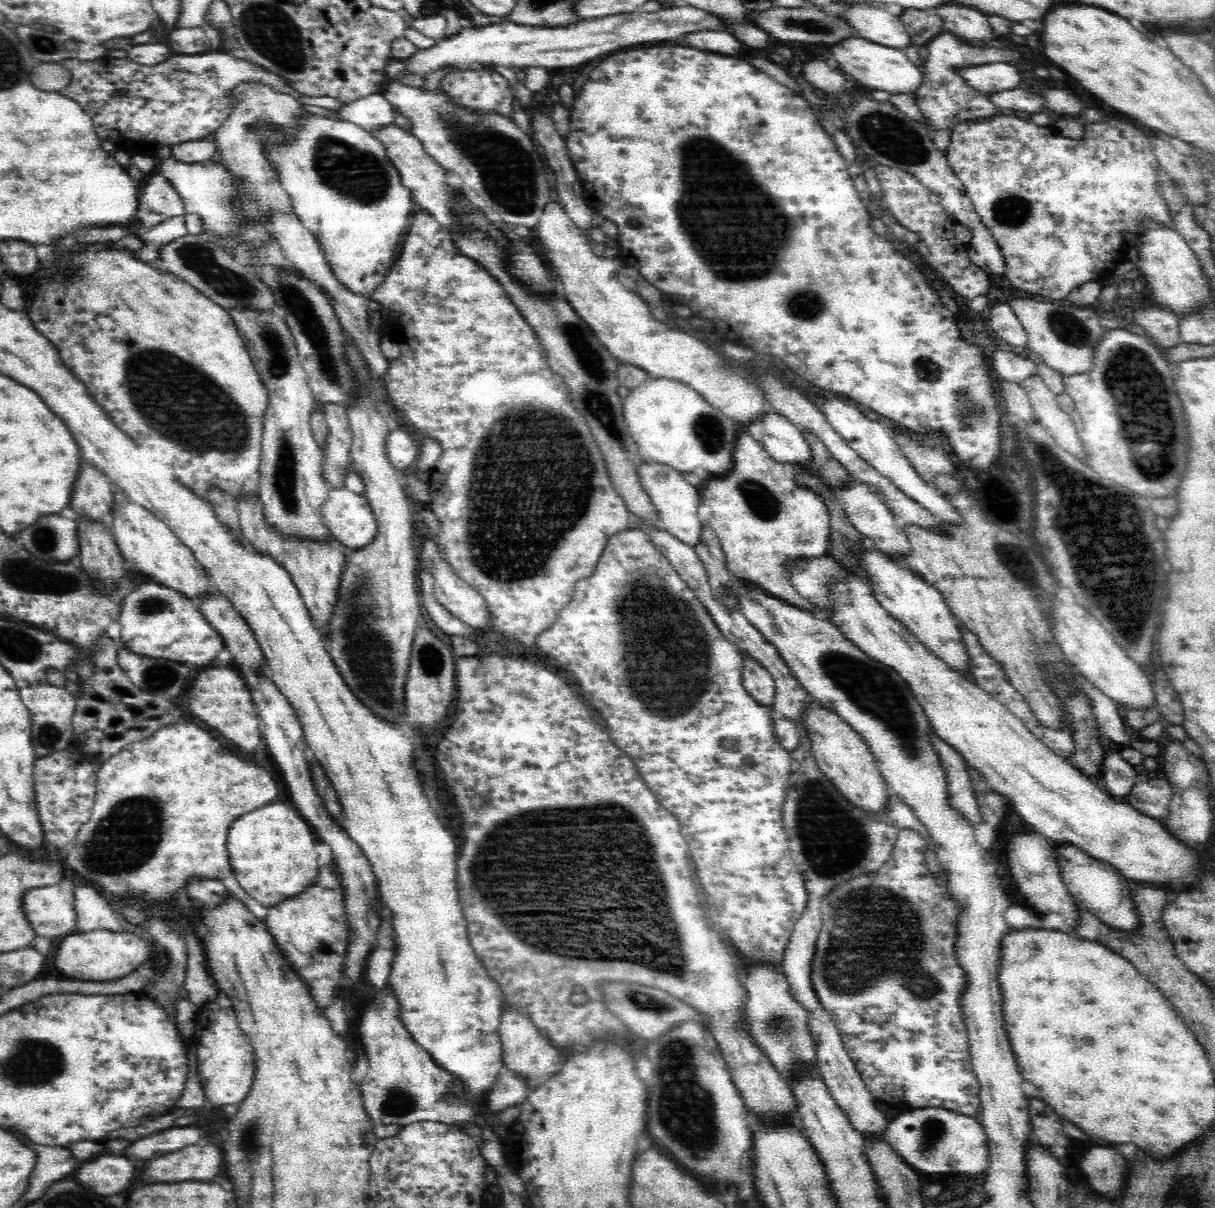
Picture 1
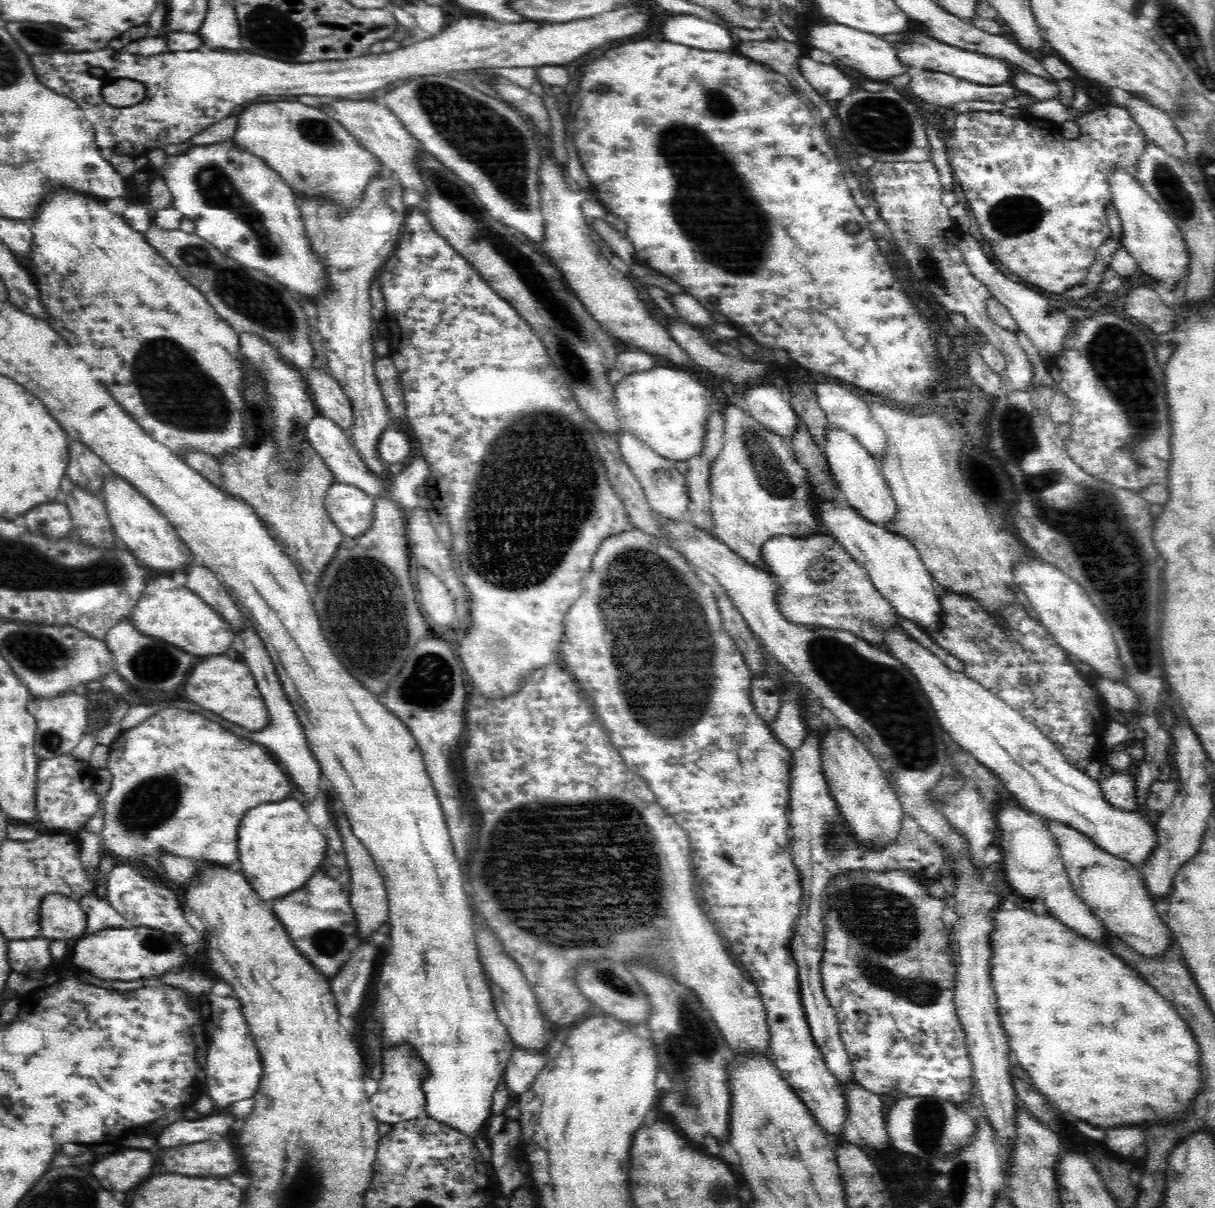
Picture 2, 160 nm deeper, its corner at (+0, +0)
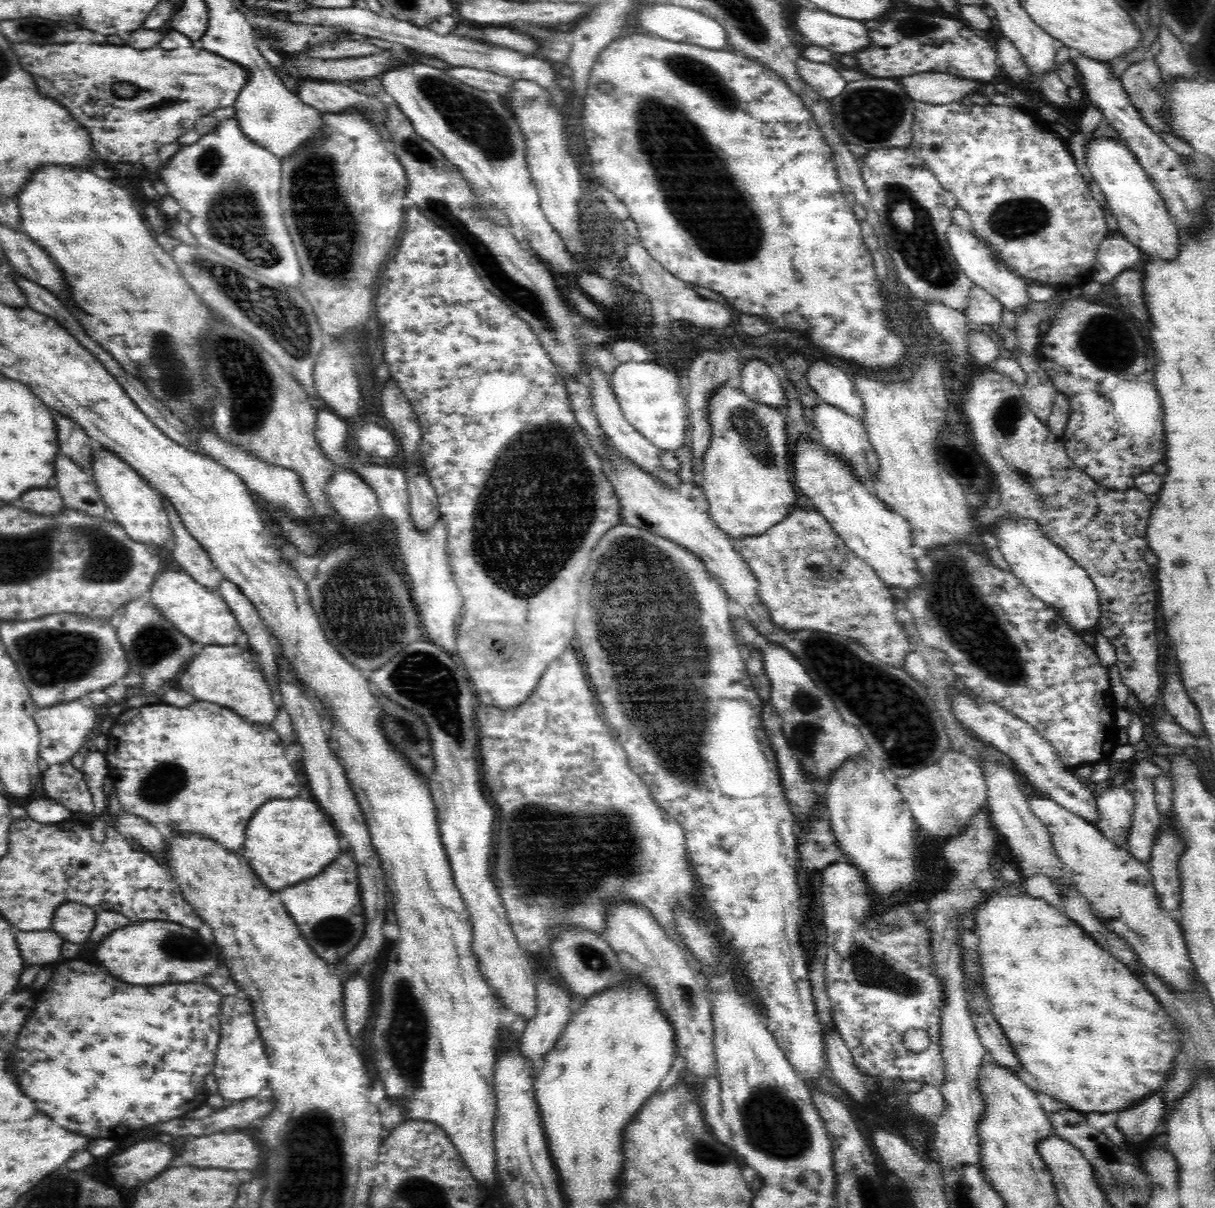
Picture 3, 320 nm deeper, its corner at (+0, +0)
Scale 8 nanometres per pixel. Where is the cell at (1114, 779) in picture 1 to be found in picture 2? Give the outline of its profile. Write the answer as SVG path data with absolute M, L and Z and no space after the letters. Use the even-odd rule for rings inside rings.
M1115 773L1100 782L1103 790L1104 798L1111 803L1112 806L1119 807L1120 810L1135 811L1136 791L1135 778L1130 773Z

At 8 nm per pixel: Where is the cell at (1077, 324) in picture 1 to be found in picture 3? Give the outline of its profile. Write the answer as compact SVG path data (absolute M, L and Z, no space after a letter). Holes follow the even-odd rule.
M954 223L949 226L946 233L949 249L955 256L956 262L959 264L962 272L964 272L970 280L974 281L975 285L988 291L988 293L996 297L1004 307L1015 314L1027 311L1027 304L1031 301L1028 296L1028 291L1026 291L1028 280L1022 279L1020 275L1016 276L1014 272L1008 271L1007 266L1005 266L1002 261L996 260L994 250L971 231L964 228L964 226Z

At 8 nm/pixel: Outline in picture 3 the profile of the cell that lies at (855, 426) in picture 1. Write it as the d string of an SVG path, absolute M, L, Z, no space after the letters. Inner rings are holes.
M814 360L807 369L806 383L822 398L822 401L846 411L846 413L863 417L864 401L854 386L853 380L848 374L838 368L836 364L824 360Z

